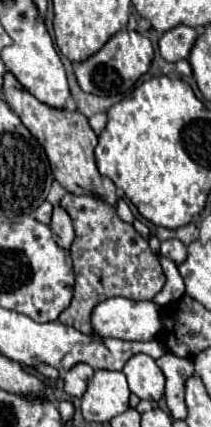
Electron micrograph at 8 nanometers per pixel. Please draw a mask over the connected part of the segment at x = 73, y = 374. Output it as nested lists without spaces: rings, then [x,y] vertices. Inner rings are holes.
[[[78,363],[64,373],[64,391],[72,397],[82,397],[92,377],[94,377],[94,369],[86,363]]]

